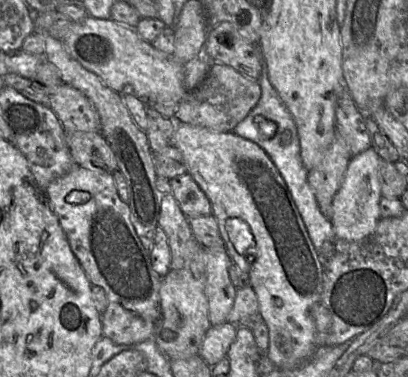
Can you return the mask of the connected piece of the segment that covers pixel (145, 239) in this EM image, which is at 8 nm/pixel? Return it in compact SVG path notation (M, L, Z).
M36 29L35 32L40 33L45 41L43 59L57 67L62 83L80 90L97 110L100 118L99 132L112 149L117 161L117 170L124 175L130 189L127 203L131 211L132 224L145 248L151 250L154 244L155 232L158 228L163 193L157 186L158 174L146 130L141 130L134 123L122 101L121 94L109 88L97 75L86 70L75 61L68 54L61 40L40 29Z

